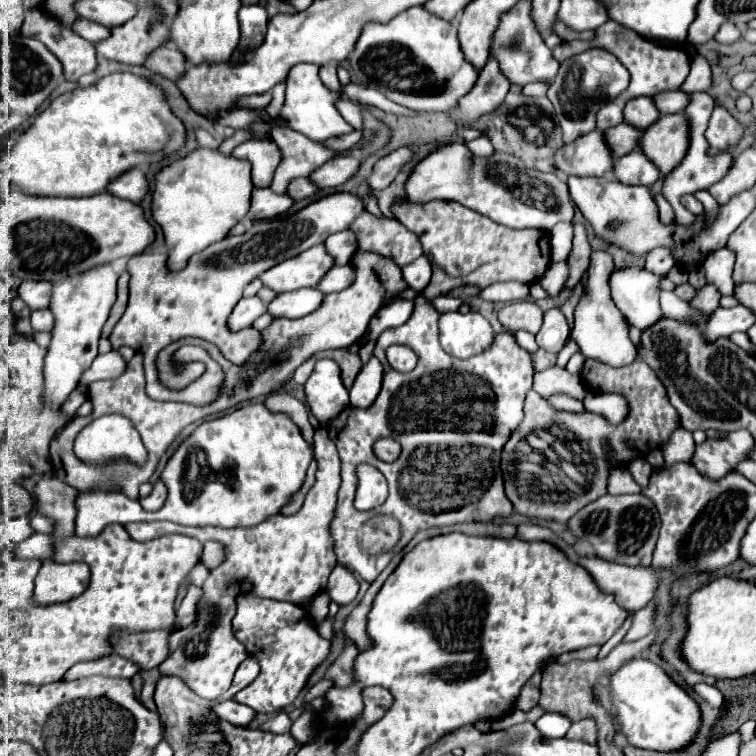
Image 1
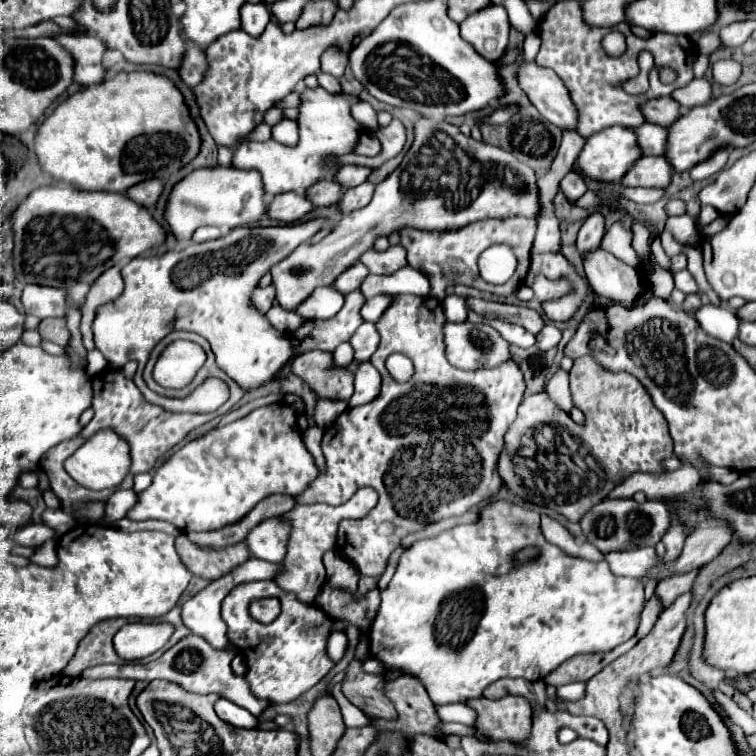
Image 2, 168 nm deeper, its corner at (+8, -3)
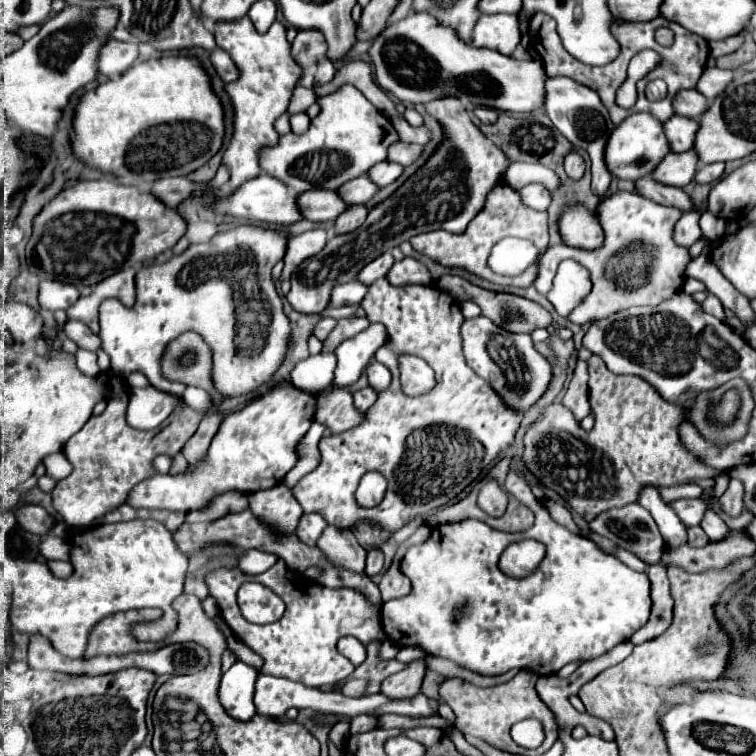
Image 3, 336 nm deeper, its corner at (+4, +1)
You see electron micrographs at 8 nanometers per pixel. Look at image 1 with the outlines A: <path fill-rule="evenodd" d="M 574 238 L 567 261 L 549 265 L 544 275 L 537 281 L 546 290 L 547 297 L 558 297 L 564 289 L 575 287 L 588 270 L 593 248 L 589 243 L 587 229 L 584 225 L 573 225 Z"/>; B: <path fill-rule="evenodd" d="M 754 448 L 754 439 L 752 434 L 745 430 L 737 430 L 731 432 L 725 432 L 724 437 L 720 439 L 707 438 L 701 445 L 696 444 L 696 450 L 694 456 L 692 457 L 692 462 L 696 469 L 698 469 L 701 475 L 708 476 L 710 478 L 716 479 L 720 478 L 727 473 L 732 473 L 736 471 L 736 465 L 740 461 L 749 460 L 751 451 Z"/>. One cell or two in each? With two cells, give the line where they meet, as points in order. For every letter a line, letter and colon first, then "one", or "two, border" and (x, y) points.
A: two, border (567, 261), (570, 271), (564, 285), (566, 288)
B: one

